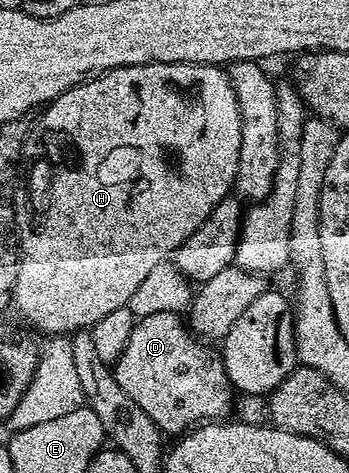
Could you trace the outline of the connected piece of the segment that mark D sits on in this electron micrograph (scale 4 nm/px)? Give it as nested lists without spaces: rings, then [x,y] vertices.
[[[145,313],[136,320],[133,335],[129,335],[129,343],[121,359],[115,361],[114,375],[125,394],[149,415],[163,435],[182,435],[204,423],[226,418],[233,409],[233,386],[227,378],[222,356],[210,348],[214,349],[191,332],[188,322],[180,314]]]

